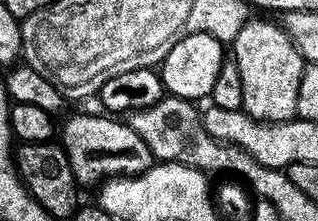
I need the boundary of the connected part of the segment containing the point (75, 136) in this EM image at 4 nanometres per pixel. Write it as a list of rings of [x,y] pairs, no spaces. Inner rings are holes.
[[[73,116],[65,124],[63,147],[69,156],[73,173],[77,175],[78,185],[100,185],[114,178],[140,176],[142,172],[149,172],[155,167],[147,142],[143,142],[143,138],[139,138],[128,123],[116,124],[108,120],[113,118],[105,116]]]

